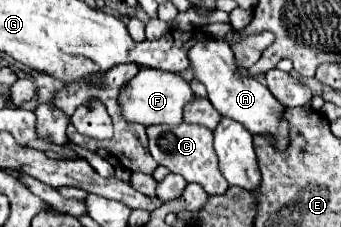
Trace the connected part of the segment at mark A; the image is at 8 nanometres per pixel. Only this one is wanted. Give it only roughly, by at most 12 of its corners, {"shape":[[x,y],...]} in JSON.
{"shape":[[228,42],[188,50],[222,116],[288,146],[286,108],[238,70]]}

